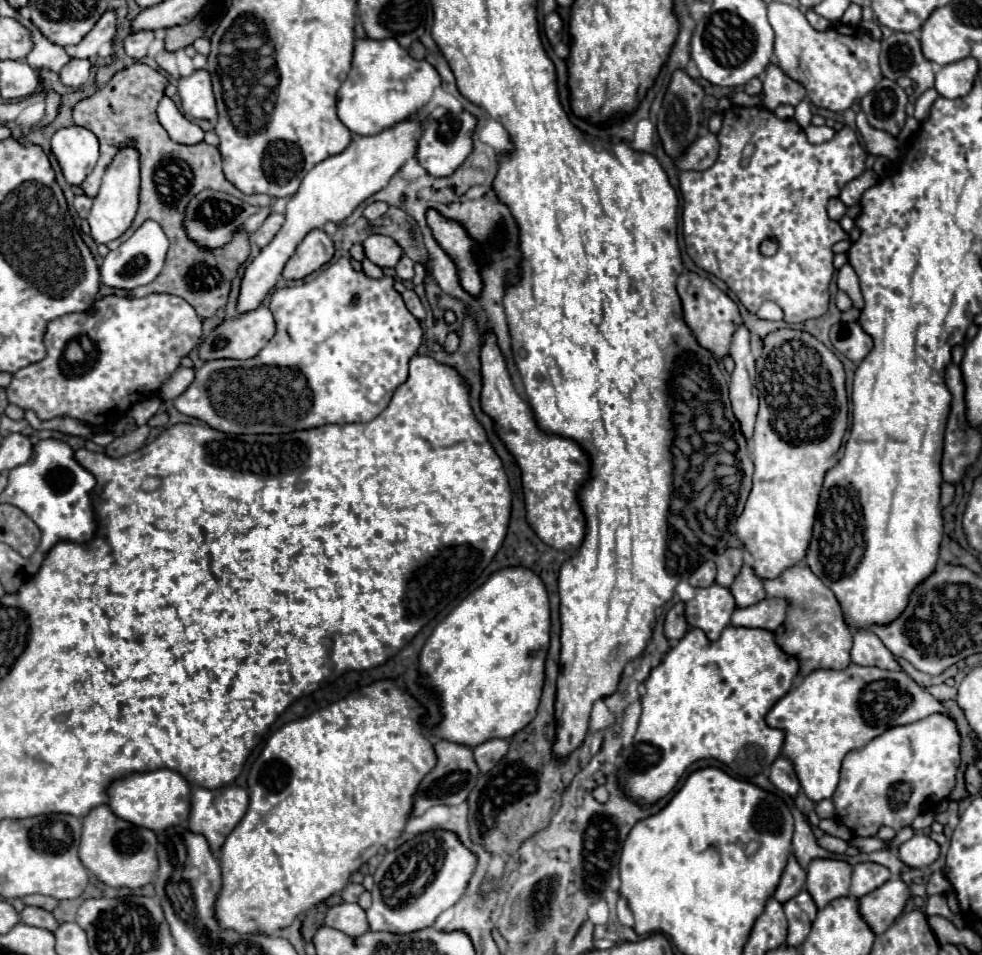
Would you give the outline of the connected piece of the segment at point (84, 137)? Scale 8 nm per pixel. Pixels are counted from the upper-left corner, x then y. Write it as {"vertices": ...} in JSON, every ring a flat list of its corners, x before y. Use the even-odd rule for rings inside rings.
{"vertices":[[71,125,53,135,51,151,57,157,67,183,77,187,99,159,99,141,91,131]]}

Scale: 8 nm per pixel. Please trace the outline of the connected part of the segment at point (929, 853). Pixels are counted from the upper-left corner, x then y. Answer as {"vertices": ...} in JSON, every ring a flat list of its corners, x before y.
{"vertices":[[915,833,899,847,899,857,907,867,927,867,939,857,939,845,925,833]]}

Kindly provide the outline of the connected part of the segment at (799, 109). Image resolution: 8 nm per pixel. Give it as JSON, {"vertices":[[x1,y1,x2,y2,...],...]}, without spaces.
{"vertices":[[805,99,805,101,801,101,797,107,795,107,795,121,805,129,805,127,809,127,811,125,811,103]]}

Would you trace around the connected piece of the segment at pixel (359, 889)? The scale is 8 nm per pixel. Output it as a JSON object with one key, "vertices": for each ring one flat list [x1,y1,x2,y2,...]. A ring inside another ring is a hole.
{"vertices":[[349,883,343,891,341,891,341,895,343,895,343,901,349,901,349,903,357,903,357,899,359,899,359,895,363,893,365,889,363,889,363,885,357,885,357,883]]}

